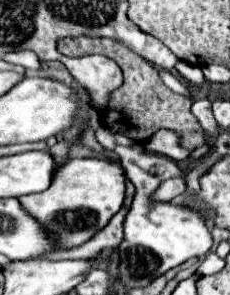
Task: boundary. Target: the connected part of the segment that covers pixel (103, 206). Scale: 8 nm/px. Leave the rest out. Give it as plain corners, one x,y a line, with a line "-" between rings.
67,159
53,173
51,187
43,193
23,195
19,203
43,223
55,249
71,249
89,241
121,209
125,197
125,171
107,159

